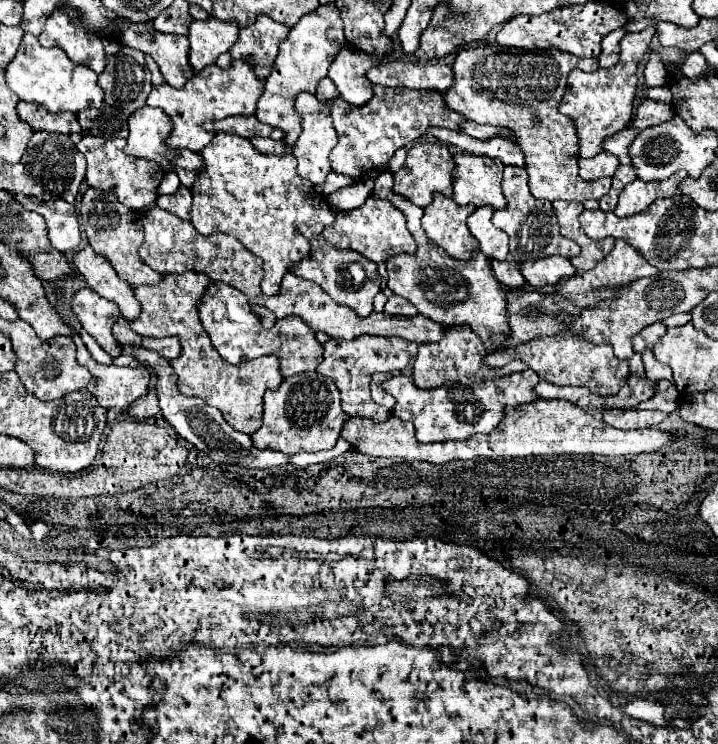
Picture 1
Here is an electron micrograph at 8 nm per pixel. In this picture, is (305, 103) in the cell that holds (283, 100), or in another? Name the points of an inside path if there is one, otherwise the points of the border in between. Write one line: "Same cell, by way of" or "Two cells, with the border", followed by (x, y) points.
Two cells, with the border (291, 152), (302, 131), (301, 117), (298, 116), (298, 113), (295, 111), (294, 108), (296, 96), (303, 91), (316, 93)

